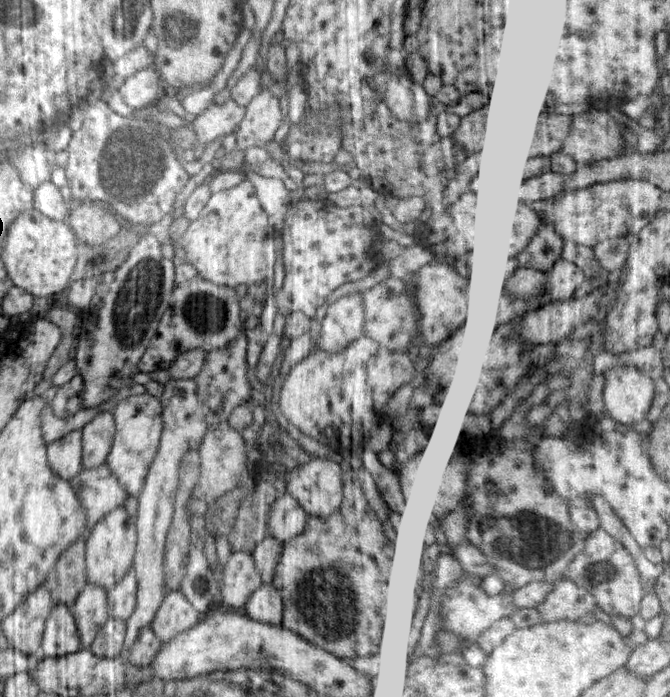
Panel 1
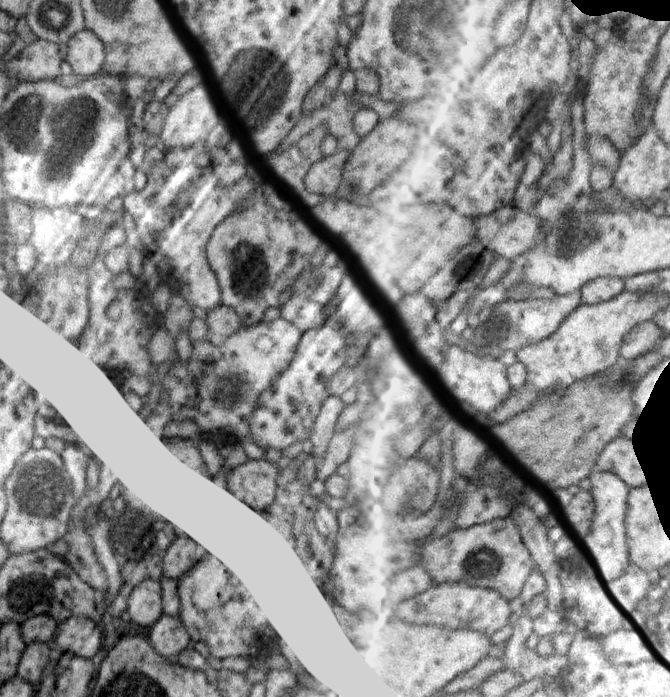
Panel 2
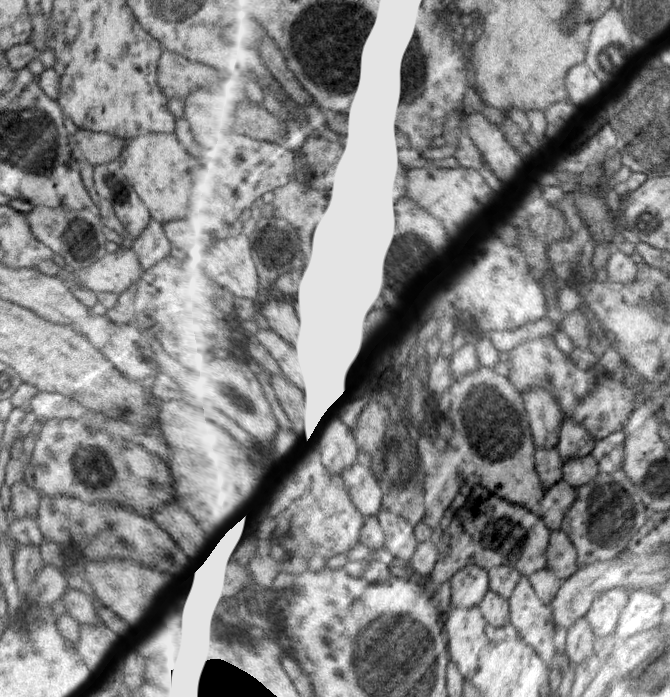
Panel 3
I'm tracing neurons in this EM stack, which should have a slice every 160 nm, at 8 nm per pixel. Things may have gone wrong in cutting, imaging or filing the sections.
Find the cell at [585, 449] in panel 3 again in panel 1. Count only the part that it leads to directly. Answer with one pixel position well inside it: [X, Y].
[65, 403]

